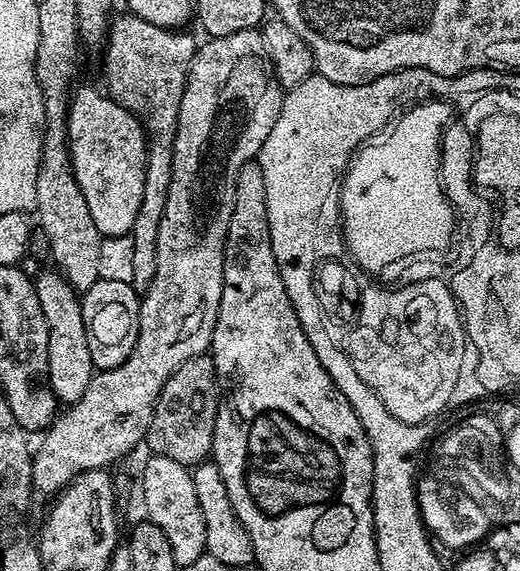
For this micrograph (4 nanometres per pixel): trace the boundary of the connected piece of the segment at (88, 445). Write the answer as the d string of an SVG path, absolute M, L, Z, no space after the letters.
M261 29L232 32L232 36L210 38L206 43L199 45L194 51L194 59L188 72L188 80L184 88L184 96L180 100L178 113L178 131L174 145L174 159L172 160L172 184L168 188L168 204L164 206L164 220L160 220L160 236L156 236L156 276L152 276L150 287L141 295L138 308L138 339L124 364L111 370L99 370L93 380L88 384L84 396L76 403L67 405L50 423L48 429L41 435L42 443L37 443L32 454L32 480L34 489L39 495L57 495L66 489L75 478L89 470L106 470L113 462L118 462L137 442L141 443L148 432L148 424L152 420L152 412L156 408L156 400L164 388L164 384L184 364L184 360L192 360L192 356L200 356L210 349L210 341L216 328L216 320L220 312L222 299L222 285L224 284L224 256L226 255L226 237L228 236L228 220L232 220L232 204L236 204L236 176L240 176L240 168L244 164L255 161L262 150L264 140L268 140L268 132L272 132L272 124L276 124L276 116L280 116L284 87L276 80L266 45L262 39Z

